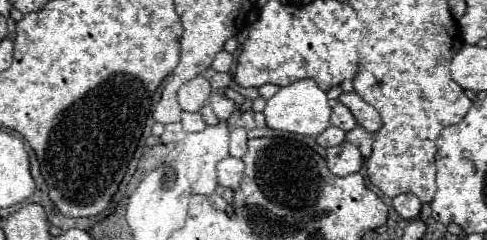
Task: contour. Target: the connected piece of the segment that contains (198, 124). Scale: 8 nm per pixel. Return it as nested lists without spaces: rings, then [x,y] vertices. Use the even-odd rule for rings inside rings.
[[[182,113],[182,125],[184,125],[186,133],[202,131],[202,127],[206,127],[206,123],[204,123],[200,113]]]

